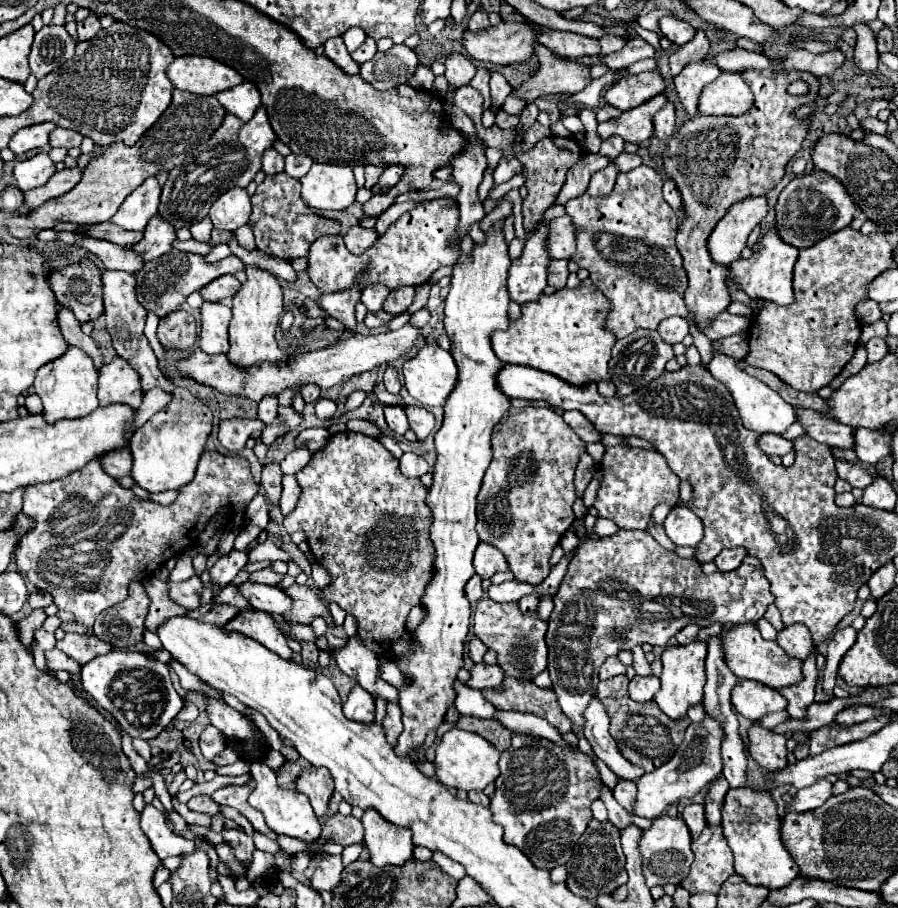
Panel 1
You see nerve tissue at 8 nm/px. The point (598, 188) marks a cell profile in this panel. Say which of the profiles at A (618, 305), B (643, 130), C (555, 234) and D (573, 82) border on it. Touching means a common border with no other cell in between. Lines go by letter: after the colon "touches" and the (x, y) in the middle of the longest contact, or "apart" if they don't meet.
A: touches (608, 193)
B: apart
C: apart
D: apart

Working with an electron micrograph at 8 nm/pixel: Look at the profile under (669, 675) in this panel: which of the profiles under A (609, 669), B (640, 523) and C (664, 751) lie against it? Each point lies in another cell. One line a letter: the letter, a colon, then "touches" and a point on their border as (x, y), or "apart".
A: apart
B: apart
C: touches (665, 714)

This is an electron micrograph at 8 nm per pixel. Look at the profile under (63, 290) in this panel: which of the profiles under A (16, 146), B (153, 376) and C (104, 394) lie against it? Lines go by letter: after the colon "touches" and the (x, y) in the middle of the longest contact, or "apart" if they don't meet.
A: apart
B: touches (102, 291)
C: apart

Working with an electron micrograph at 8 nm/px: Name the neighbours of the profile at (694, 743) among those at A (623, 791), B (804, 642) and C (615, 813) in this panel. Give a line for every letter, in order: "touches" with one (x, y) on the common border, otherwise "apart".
A: touches (635, 797)
B: apart
C: touches (641, 816)

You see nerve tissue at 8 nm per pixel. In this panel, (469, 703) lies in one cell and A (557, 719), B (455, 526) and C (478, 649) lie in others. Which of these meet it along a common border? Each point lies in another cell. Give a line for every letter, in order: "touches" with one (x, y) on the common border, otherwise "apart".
A: touches (488, 701)
B: touches (454, 691)
C: apart

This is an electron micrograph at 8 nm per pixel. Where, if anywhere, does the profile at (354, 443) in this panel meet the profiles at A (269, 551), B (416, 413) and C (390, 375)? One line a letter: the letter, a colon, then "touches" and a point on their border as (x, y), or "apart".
A: apart
B: apart
C: apart

